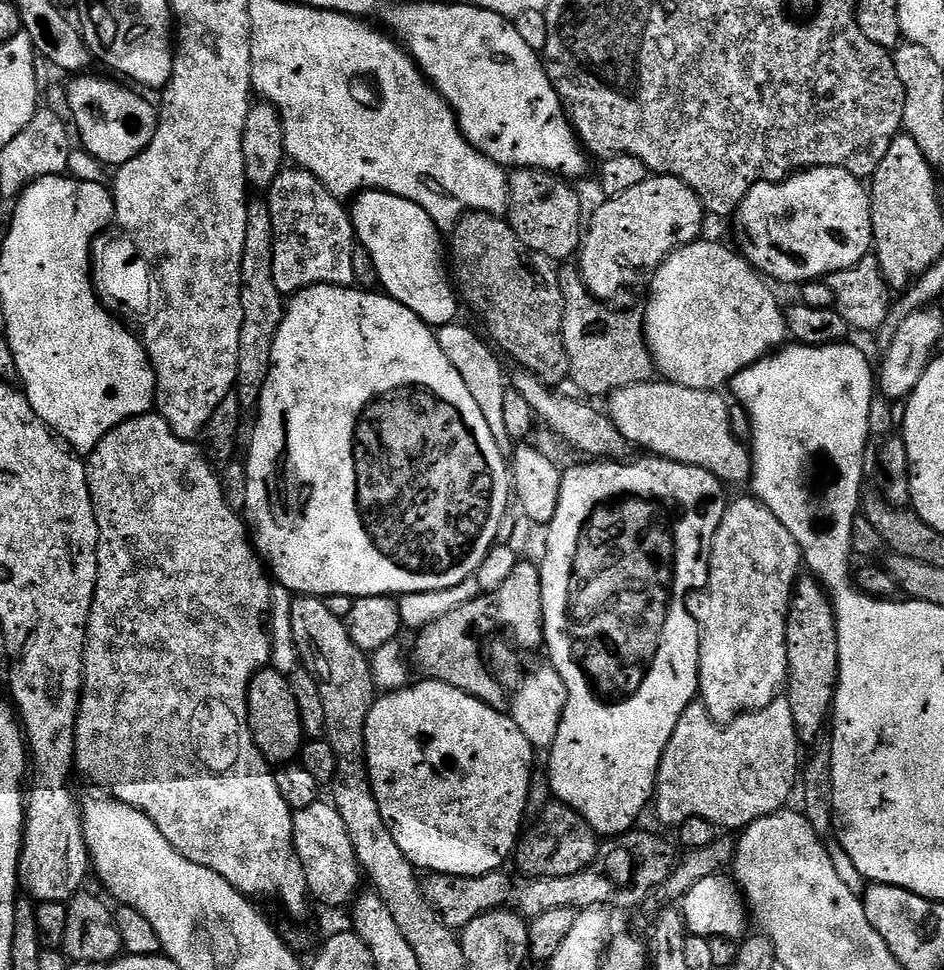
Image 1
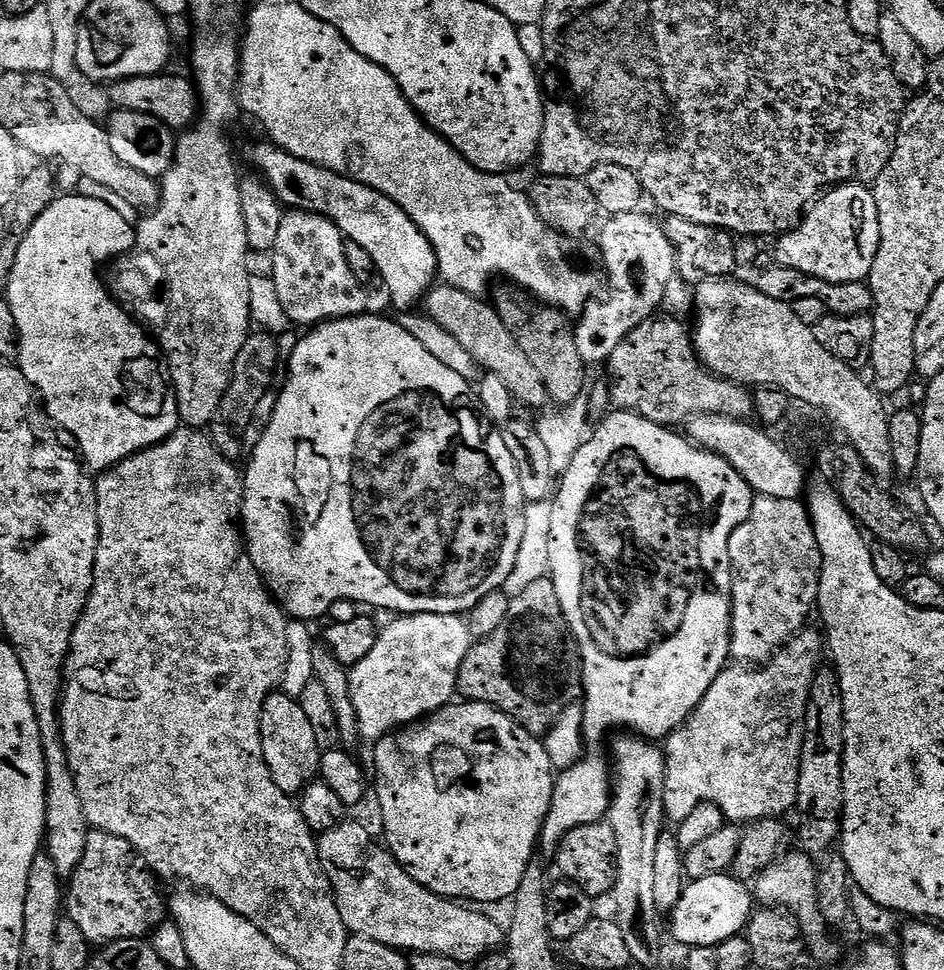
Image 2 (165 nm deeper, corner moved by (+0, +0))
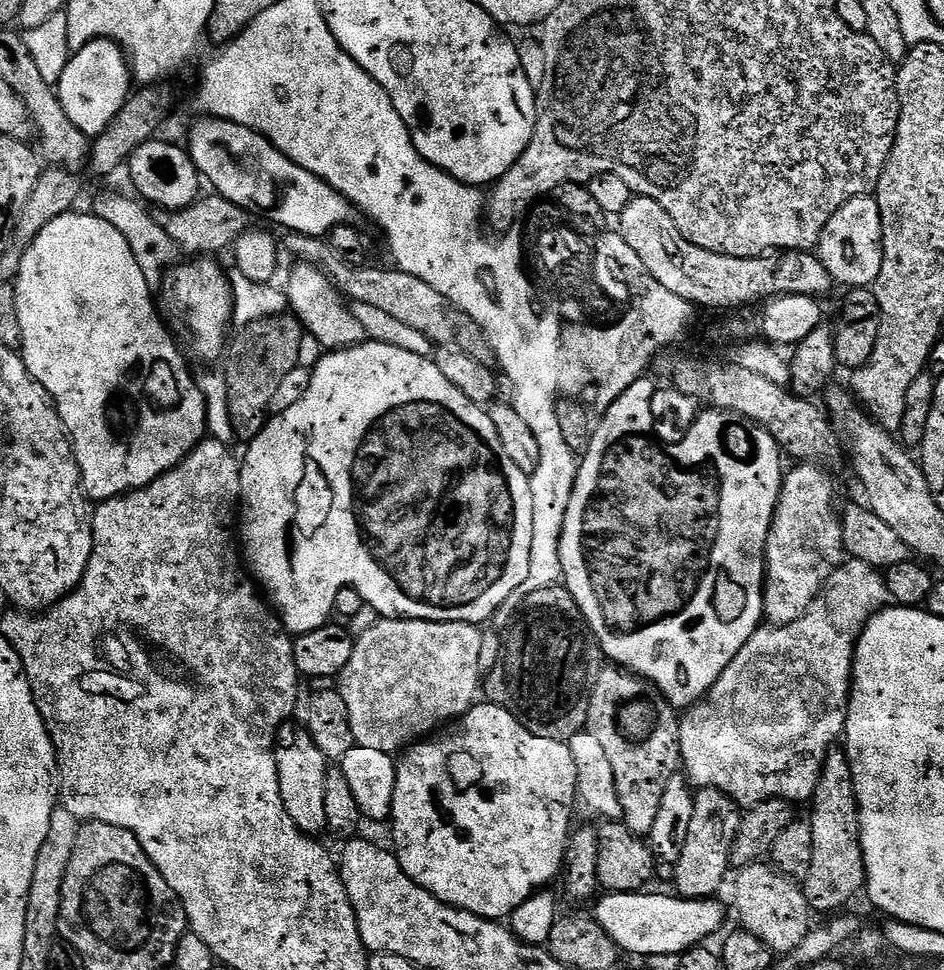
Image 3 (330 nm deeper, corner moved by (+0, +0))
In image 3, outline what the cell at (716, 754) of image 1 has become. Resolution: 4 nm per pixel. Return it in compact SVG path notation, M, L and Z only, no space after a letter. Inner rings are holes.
M848 558L824 582L824 587L814 598L814 602L808 607L808 613L801 620L795 620L789 624L757 628L756 633L746 642L746 646L742 646L742 650L738 650L738 654L732 659L730 666L726 666L726 670L722 670L718 682L714 682L708 695L680 716L680 762L682 772L688 780L697 789L700 787L700 790L716 789L724 792L740 806L755 806L761 804L763 800L811 801L814 790L818 786L824 759L837 743L838 738L844 735L848 717L848 700L852 696L852 663L856 657L856 644L860 641L860 635L864 633L864 626L868 623L868 619L885 607L889 600L888 586L883 575L866 562Z

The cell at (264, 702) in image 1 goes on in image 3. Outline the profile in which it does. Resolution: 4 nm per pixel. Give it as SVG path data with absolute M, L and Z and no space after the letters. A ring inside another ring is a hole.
M286 722L276 733L276 769L280 779L282 802L286 806L286 814L306 834L320 834L328 828L326 822L326 774L330 762L318 750L314 738L307 727L296 722Z

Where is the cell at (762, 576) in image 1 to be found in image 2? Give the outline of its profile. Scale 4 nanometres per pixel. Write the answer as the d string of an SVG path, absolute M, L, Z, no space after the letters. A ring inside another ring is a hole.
M756 496L746 522L739 524L728 540L728 553L732 559L732 637L728 650L733 661L759 666L771 660L777 650L783 648L807 625L804 623L808 615L811 612L813 615L817 607L820 551L807 507L800 500Z

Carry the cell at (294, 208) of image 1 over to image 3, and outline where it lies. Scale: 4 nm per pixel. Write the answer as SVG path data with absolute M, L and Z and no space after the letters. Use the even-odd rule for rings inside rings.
M296 262L288 276L286 295L291 311L304 325L307 335L312 336L328 350L351 348L353 344L363 344L366 337L362 322L354 318L345 297L334 287L323 268L307 262Z

